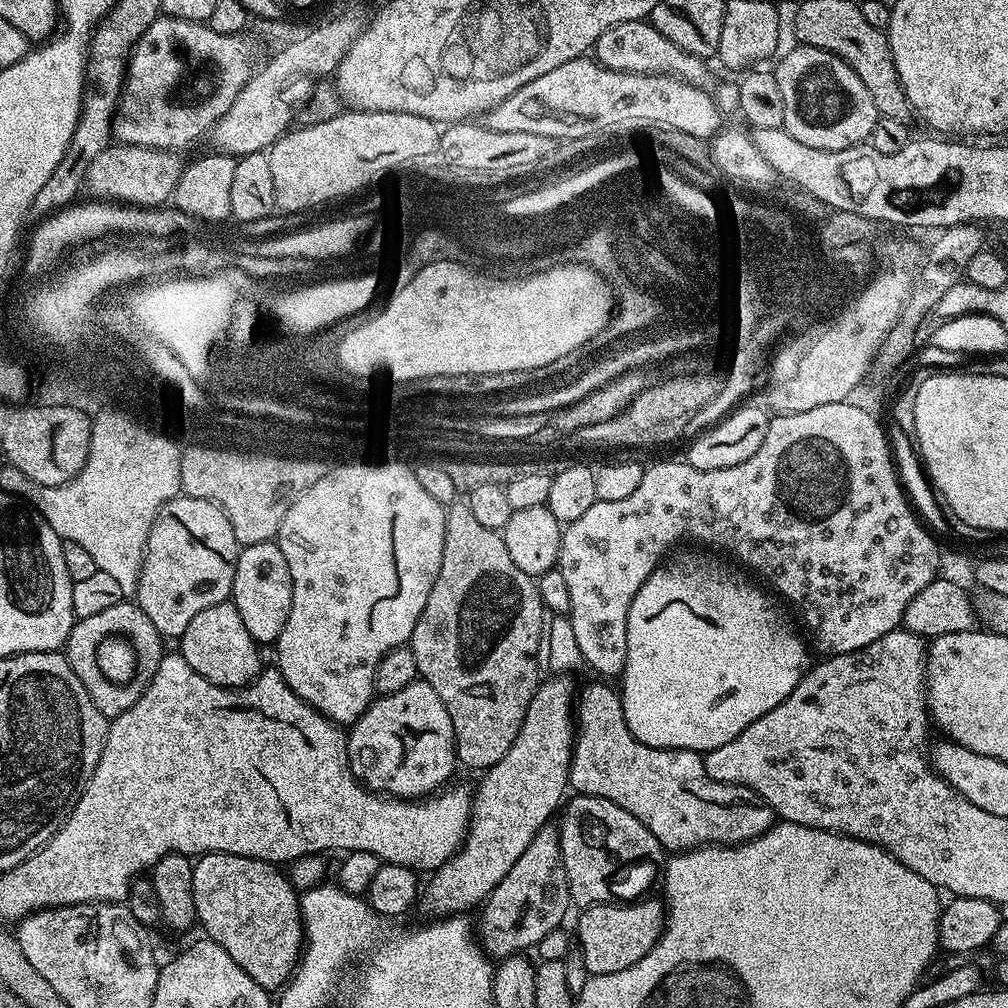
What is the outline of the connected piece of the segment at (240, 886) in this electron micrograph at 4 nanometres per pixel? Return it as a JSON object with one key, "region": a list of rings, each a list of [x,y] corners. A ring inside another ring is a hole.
{"region":[[[208,852],[192,865],[192,893],[194,910],[199,927],[204,927],[203,935],[218,942],[258,986],[269,990],[283,989],[292,979],[304,951],[304,922],[300,919],[300,896],[292,887],[292,881],[284,876],[277,865],[259,860],[235,856],[229,852]]]}

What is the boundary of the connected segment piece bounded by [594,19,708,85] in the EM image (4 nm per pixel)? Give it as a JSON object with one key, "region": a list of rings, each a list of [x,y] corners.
{"region":[[[647,19],[618,22],[618,26],[610,26],[606,34],[596,39],[594,59],[597,64],[613,68],[619,72],[641,72],[651,76],[679,76],[692,84],[703,85],[708,76],[708,68],[703,59],[670,42]]]}

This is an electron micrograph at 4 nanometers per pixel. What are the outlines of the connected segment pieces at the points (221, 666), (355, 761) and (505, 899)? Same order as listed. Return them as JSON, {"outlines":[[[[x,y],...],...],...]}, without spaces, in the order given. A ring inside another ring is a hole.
{"outlines":[[[[231,602],[206,606],[206,610],[194,614],[190,626],[186,626],[186,630],[179,636],[178,644],[180,644],[179,655],[184,656],[186,662],[190,662],[190,666],[194,666],[198,674],[202,674],[202,678],[223,688],[243,688],[244,685],[251,684],[262,671],[261,649],[256,640],[250,638],[250,630],[246,630],[246,626],[242,623],[242,614],[238,614],[236,605]]],[[[419,678],[406,686],[406,690],[398,690],[398,694],[376,696],[368,709],[356,719],[356,723],[351,725],[347,738],[348,761],[356,779],[371,792],[393,798],[423,798],[433,795],[449,783],[447,780],[451,778],[452,771],[458,768],[456,735],[450,714],[446,714],[442,698],[434,694],[434,686]]],[[[549,822],[538,830],[538,834],[534,834],[534,838],[530,838],[530,846],[526,846],[526,851],[518,857],[518,862],[514,862],[514,866],[510,866],[510,874],[506,874],[506,878],[502,878],[502,882],[498,882],[498,886],[494,886],[494,890],[488,895],[487,900],[482,905],[484,913],[480,916],[480,924],[478,920],[478,944],[483,948],[485,953],[492,958],[507,958],[523,953],[525,950],[535,949],[538,942],[542,942],[542,938],[546,938],[546,934],[550,934],[550,930],[561,927],[565,923],[564,915],[567,914],[568,908],[573,907],[572,895],[570,894],[570,886],[566,878],[566,870],[562,866],[562,846],[560,845],[560,829],[555,823]]]]}

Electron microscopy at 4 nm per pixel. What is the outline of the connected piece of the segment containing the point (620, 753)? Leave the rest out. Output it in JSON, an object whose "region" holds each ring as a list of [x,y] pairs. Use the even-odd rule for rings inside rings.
{"region":[[[611,683],[588,684],[578,696],[574,708],[574,720],[578,725],[572,746],[572,765],[568,771],[568,783],[573,793],[582,796],[597,796],[622,806],[626,814],[634,814],[654,838],[658,838],[661,848],[669,853],[687,852],[689,848],[703,848],[709,844],[731,846],[744,844],[769,831],[774,823],[774,813],[769,804],[754,790],[737,784],[718,782],[710,778],[704,769],[701,753],[681,748],[655,748],[646,746],[630,734],[624,721],[624,707],[619,691]]]}

